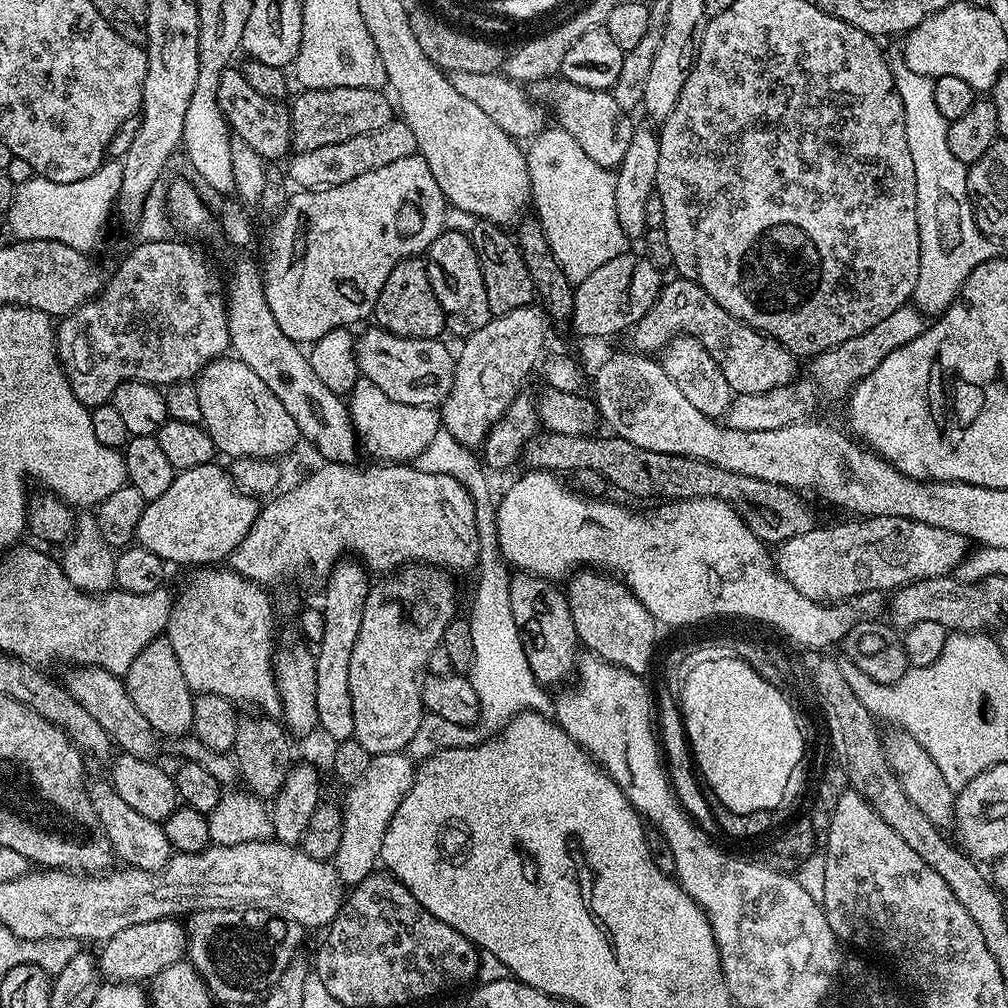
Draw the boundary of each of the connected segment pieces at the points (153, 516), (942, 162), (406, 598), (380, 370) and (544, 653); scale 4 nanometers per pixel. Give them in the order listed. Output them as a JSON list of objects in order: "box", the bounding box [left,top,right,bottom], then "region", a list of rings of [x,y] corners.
[{"box":[135,462,258,566],"region":[[[213,462],[206,466],[194,466],[194,470],[177,472],[174,482],[170,482],[170,486],[160,497],[145,503],[142,518],[138,518],[135,543],[150,550],[150,554],[158,554],[158,558],[162,558],[169,565],[216,566],[227,561],[238,542],[246,538],[250,526],[254,526],[258,500],[235,484],[227,467],[219,468],[218,465],[219,463]]]},{"box":[892,62,1001,318],"region":[[[902,62],[892,64],[892,77],[902,98],[906,114],[906,142],[910,145],[910,158],[914,158],[916,171],[920,265],[918,286],[914,286],[912,300],[926,317],[935,318],[952,305],[962,290],[964,280],[970,278],[978,265],[1001,255],[1001,245],[993,237],[984,235],[976,224],[972,199],[968,196],[968,169],[950,151],[950,121],[938,110],[933,77],[918,74]]]},{"box":[350,562,457,756],"region":[[[413,562],[404,565],[403,568],[397,568],[387,574],[381,575],[380,580],[371,585],[366,598],[366,606],[362,610],[362,626],[358,630],[358,640],[354,642],[354,652],[350,654],[350,706],[354,710],[354,739],[372,756],[378,754],[390,754],[391,752],[404,752],[407,749],[410,738],[414,738],[415,731],[418,730],[421,720],[426,715],[426,709],[422,698],[420,697],[420,686],[422,677],[425,675],[428,667],[430,654],[441,647],[446,626],[457,615],[456,612],[456,584],[451,575],[445,574],[439,567],[430,564],[421,564]]]},{"box":[354,326,456,408],"region":[[[371,326],[354,340],[356,370],[363,379],[374,382],[386,398],[402,402],[406,406],[426,406],[436,408],[444,403],[450,394],[456,362],[454,352],[447,348],[443,339],[419,340],[396,336],[385,328]]]},{"box":[508,571,578,686],"region":[[[517,571],[508,581],[510,590],[510,611],[514,614],[514,626],[518,626],[522,646],[526,650],[526,662],[530,662],[530,670],[534,678],[543,686],[550,684],[563,685],[568,675],[575,673],[578,668],[578,641],[574,630],[574,618],[570,618],[570,606],[567,595],[560,592],[551,580],[543,580],[541,576],[531,576],[529,572]]]}]

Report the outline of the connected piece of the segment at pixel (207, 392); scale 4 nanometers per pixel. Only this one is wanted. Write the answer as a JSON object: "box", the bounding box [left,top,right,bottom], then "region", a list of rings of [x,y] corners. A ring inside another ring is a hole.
{"box":[194,358,301,460],"region":[[[221,358],[212,360],[201,370],[200,375],[195,377],[194,387],[196,397],[202,410],[202,427],[205,432],[210,434],[214,442],[217,453],[228,455],[228,458],[245,456],[246,458],[262,458],[263,460],[276,460],[284,456],[292,447],[295,446],[296,440],[301,439],[298,426],[290,414],[286,414],[286,406],[278,402],[278,398],[271,390],[266,387],[266,382],[250,370],[238,358]]]}

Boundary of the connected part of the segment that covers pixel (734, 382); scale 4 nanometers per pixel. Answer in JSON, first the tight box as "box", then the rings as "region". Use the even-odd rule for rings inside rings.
{"box":[631,278,797,393],"region":[[[683,278],[663,285],[654,306],[631,329],[631,347],[641,354],[656,354],[668,347],[677,336],[695,336],[696,341],[718,362],[733,393],[765,392],[789,383],[796,372],[797,357],[786,351],[773,336],[757,332],[734,314],[722,310],[702,286]]]}

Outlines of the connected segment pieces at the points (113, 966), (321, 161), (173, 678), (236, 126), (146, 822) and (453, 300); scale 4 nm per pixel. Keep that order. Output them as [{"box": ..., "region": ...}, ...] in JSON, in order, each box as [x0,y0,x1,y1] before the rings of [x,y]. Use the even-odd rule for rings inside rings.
[{"box":[98,918,188,982],"region":[[[169,918],[155,920],[154,922],[142,922],[138,926],[130,926],[126,930],[118,930],[109,940],[103,941],[101,952],[98,952],[98,967],[100,975],[108,982],[148,982],[157,976],[166,966],[185,959],[188,947],[188,933],[185,925],[179,919]]]},{"box":[286,118,417,190],"region":[[[396,118],[385,128],[374,130],[373,133],[362,133],[345,141],[334,142],[333,145],[318,146],[318,150],[296,152],[287,161],[289,164],[286,167],[286,176],[300,190],[329,188],[342,182],[350,182],[350,178],[358,178],[358,174],[370,174],[370,170],[378,170],[378,166],[390,166],[390,162],[398,162],[398,158],[415,155],[417,151],[414,130],[410,130],[410,126],[406,126],[403,119]]]},{"box":[122,635,194,738],"region":[[[167,635],[151,640],[142,654],[130,662],[130,670],[122,679],[130,694],[130,702],[134,702],[138,714],[150,722],[157,734],[177,738],[191,733],[194,693],[182,675],[182,666],[178,666],[178,654],[174,654],[174,646],[170,646]]]},{"box":[218,66,292,162],"region":[[[229,66],[220,75],[218,106],[226,118],[231,135],[246,142],[250,150],[258,150],[258,154],[265,162],[280,162],[276,160],[283,161],[289,155],[292,148],[289,105],[258,94],[258,90],[253,90],[250,82],[246,82],[243,71],[239,67]]]},{"box":[88,779,174,872],"region":[[[107,779],[91,781],[88,784],[90,806],[94,806],[94,814],[98,814],[98,822],[102,822],[102,830],[106,830],[106,838],[110,838],[112,851],[117,861],[127,867],[160,872],[168,865],[174,855],[174,849],[164,833],[161,821],[142,818],[138,810],[132,807],[115,792]]]},{"box":[426,232,493,338],"region":[[[441,232],[428,247],[426,263],[430,286],[434,286],[434,298],[438,298],[438,306],[442,306],[444,311],[445,329],[457,338],[474,334],[474,330],[482,330],[493,314],[490,302],[486,302],[486,286],[482,282],[478,254],[471,239],[463,232]]]}]

